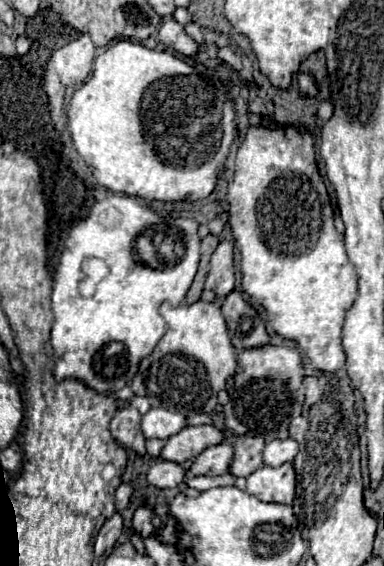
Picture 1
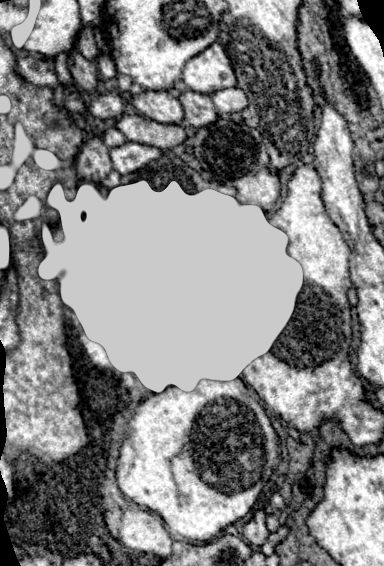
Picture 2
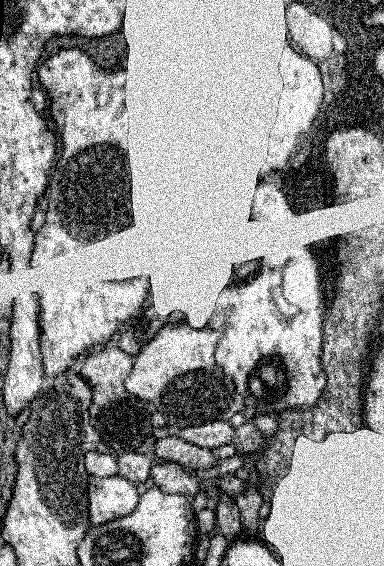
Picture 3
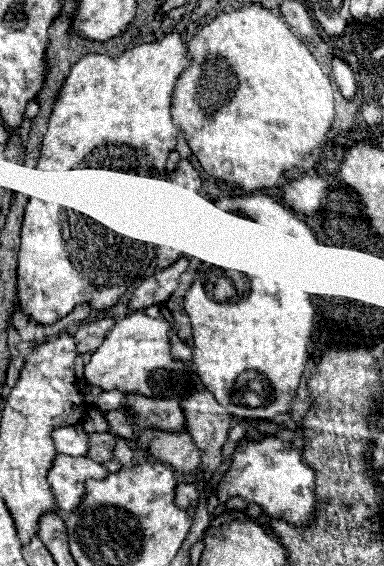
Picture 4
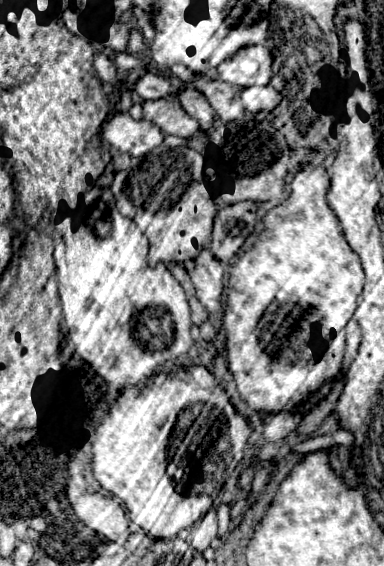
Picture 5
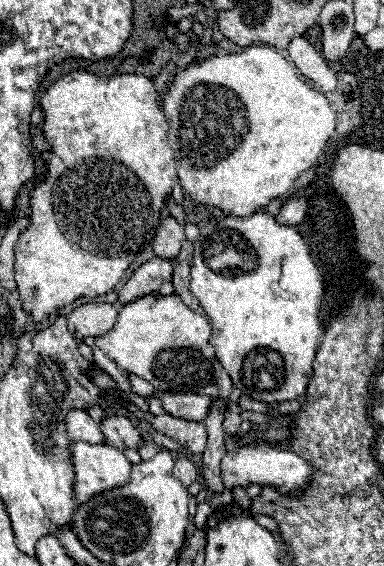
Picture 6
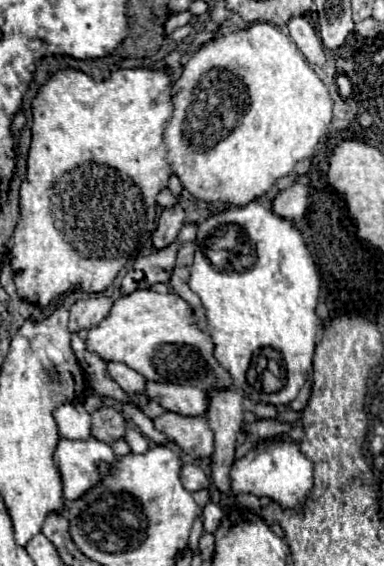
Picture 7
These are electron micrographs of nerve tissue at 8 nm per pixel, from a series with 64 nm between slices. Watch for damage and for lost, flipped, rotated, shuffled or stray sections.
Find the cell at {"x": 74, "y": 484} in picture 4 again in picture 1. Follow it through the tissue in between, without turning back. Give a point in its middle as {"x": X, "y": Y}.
{"x": 276, "y": 484}

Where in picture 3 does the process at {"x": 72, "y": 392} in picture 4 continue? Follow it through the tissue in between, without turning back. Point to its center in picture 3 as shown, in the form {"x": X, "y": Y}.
{"x": 46, "y": 521}

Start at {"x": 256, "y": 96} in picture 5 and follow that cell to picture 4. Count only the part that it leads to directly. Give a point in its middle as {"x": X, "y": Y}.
{"x": 72, "y": 439}

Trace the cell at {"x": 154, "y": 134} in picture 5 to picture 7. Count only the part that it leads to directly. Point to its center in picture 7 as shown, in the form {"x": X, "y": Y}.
{"x": 185, "y": 400}

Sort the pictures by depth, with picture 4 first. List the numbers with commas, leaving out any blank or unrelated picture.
4, 7, 6, 3, 2, 1, 5

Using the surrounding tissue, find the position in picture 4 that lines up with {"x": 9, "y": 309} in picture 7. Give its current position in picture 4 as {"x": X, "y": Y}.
{"x": 17, "y": 348}

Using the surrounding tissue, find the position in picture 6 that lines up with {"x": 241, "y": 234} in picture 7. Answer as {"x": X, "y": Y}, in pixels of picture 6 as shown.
{"x": 242, "y": 243}

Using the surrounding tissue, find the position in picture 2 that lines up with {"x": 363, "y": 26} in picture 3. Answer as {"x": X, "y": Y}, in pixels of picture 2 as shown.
{"x": 93, "y": 552}

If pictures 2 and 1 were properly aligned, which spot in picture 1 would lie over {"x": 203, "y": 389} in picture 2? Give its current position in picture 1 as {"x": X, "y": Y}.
{"x": 177, "y": 183}

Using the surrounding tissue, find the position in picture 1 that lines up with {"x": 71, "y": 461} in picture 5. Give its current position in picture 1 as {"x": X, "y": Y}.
{"x": 55, "y": 115}

